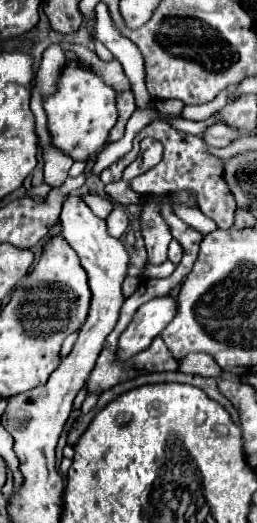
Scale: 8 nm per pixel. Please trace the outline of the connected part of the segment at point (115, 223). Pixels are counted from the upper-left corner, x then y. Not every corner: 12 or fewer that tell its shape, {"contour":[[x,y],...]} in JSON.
{"contour":[[112,210],[106,226],[112,238],[120,238],[128,226],[124,210]]}

